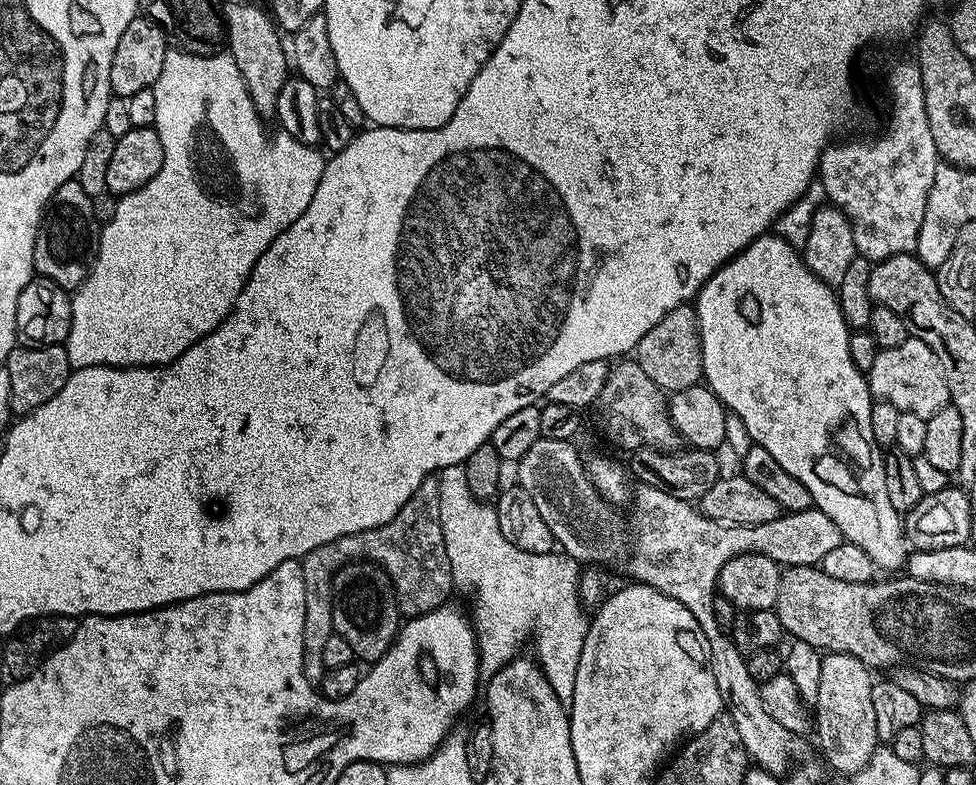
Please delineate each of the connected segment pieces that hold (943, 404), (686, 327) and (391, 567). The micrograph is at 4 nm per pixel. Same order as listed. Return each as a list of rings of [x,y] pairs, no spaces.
[[[908,337],[899,346],[879,349],[874,365],[866,375],[873,397],[876,400],[888,400],[890,406],[901,413],[909,412],[927,418],[949,407],[948,383],[941,363],[930,346],[916,337]]]
[[[691,303],[678,306],[666,314],[638,342],[634,349],[634,359],[642,370],[646,370],[650,382],[657,384],[659,388],[664,389],[665,393],[671,394],[678,390],[686,390],[690,386],[701,383],[704,371],[702,370],[702,346],[700,345],[700,327],[696,321],[696,309]]]
[[[427,476],[422,482],[422,486],[418,486],[418,490],[414,490],[414,494],[410,494],[410,498],[406,502],[406,506],[402,506],[402,510],[398,510],[398,514],[394,514],[394,518],[390,518],[390,522],[386,522],[382,526],[377,528],[371,528],[370,530],[362,530],[358,534],[350,534],[349,536],[343,536],[338,538],[334,542],[330,542],[326,546],[318,546],[314,550],[310,550],[302,558],[302,578],[304,579],[304,585],[306,586],[306,614],[304,615],[304,621],[302,622],[302,646],[304,647],[304,673],[306,678],[313,682],[318,682],[324,677],[325,666],[322,662],[322,645],[326,642],[326,638],[333,636],[332,630],[332,573],[335,569],[341,568],[343,564],[350,564],[353,560],[371,560],[379,568],[383,568],[384,573],[392,579],[392,585],[396,587],[396,595],[400,601],[400,610],[405,617],[411,618],[414,616],[421,616],[427,612],[433,612],[436,608],[443,608],[449,603],[448,595],[454,592],[454,585],[452,583],[452,567],[450,562],[446,558],[446,546],[444,545],[444,539],[442,538],[442,522],[440,521],[440,481],[436,476]]]

